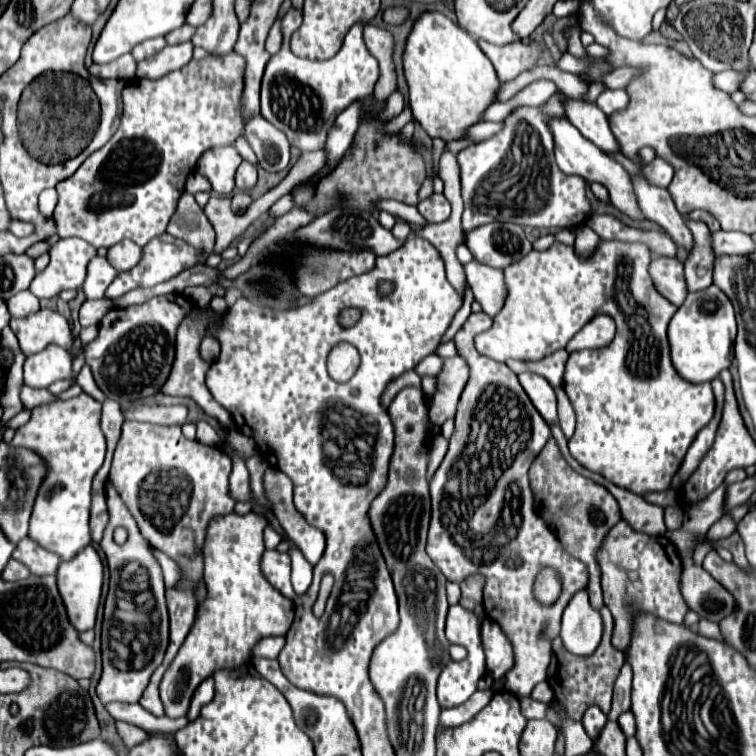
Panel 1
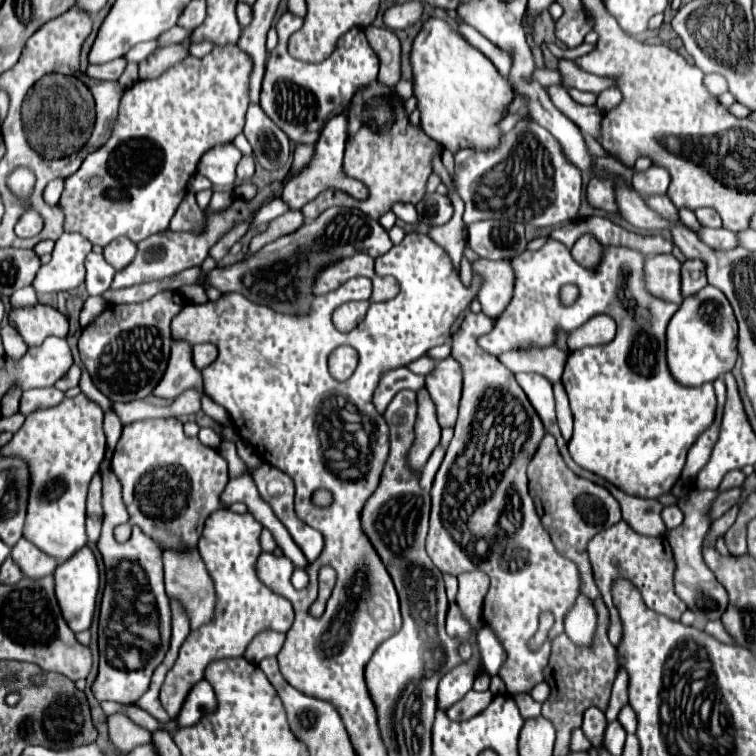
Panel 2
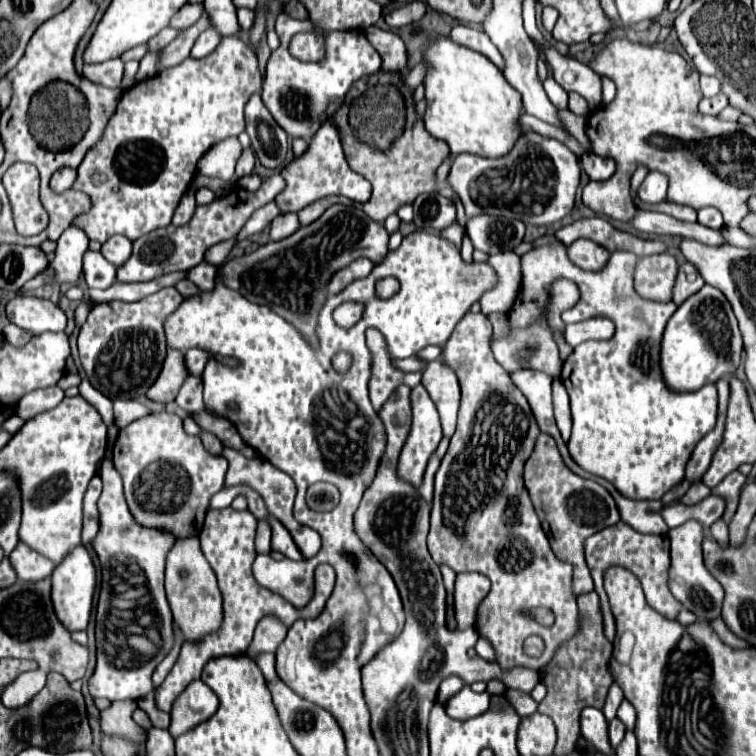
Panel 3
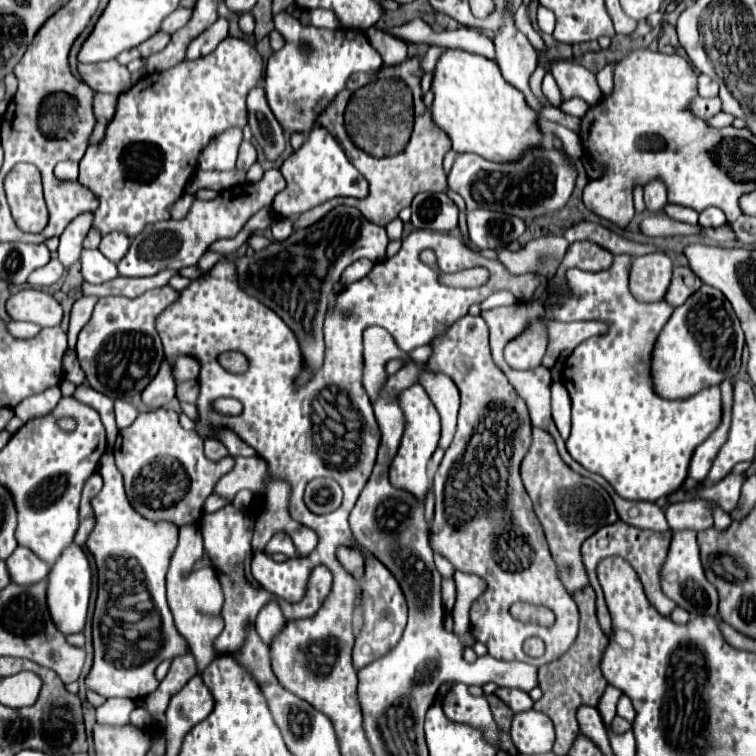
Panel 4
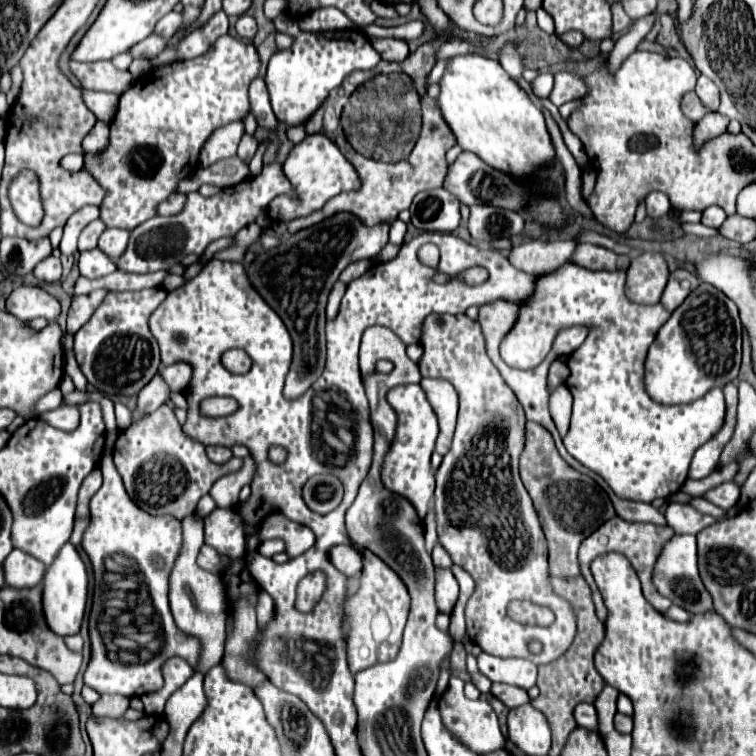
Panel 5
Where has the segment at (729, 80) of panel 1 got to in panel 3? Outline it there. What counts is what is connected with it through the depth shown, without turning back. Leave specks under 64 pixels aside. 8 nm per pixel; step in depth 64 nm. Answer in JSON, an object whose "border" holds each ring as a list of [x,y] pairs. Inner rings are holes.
{"border":[[[700,76],[700,86],[702,86],[702,94],[706,98],[716,96],[720,92],[720,82],[714,76]]]}

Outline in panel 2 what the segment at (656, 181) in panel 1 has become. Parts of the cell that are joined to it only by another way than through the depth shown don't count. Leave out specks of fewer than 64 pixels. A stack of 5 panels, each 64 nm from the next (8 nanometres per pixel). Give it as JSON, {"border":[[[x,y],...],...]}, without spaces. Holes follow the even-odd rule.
{"border":[[[650,166],[642,174],[634,172],[634,180],[632,180],[634,190],[642,198],[648,198],[652,194],[666,194],[668,184],[670,184],[670,174],[664,168],[660,168],[660,166]]]}

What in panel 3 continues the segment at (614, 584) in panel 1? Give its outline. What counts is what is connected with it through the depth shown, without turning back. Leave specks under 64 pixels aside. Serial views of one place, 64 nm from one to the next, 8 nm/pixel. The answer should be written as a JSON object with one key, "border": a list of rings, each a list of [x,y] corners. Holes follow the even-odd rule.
{"border":[[[618,522],[614,526],[608,526],[608,528],[592,534],[590,538],[586,538],[584,554],[586,554],[586,564],[588,564],[592,580],[594,580],[594,590],[600,596],[600,608],[602,608],[602,618],[604,618],[604,634],[610,642],[616,636],[616,624],[614,624],[614,616],[612,616],[610,606],[608,606],[608,596],[606,596],[604,586],[602,586],[602,576],[604,576],[604,570],[614,566],[614,564],[620,564],[620,566],[632,570],[638,576],[638,580],[642,582],[642,588],[646,592],[646,600],[656,612],[664,614],[670,620],[676,618],[676,614],[680,612],[682,604],[676,602],[676,598],[670,594],[668,584],[666,584],[668,566],[670,566],[670,540],[668,540],[668,536],[642,534],[642,532],[636,532],[632,526]]]}

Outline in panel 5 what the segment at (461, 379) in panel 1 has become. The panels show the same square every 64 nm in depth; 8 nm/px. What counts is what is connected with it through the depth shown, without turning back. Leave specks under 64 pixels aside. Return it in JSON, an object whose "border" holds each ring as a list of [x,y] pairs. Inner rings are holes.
{"border":[[[424,378],[420,382],[420,386],[424,388],[432,410],[436,412],[438,426],[440,426],[440,432],[436,438],[436,452],[440,456],[444,456],[452,444],[452,434],[454,434],[454,426],[456,426],[456,412],[458,412],[458,394],[454,392],[454,388],[446,380]]]}

